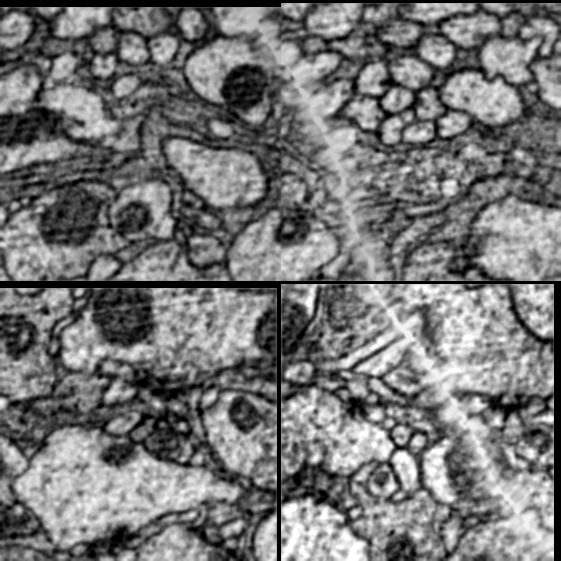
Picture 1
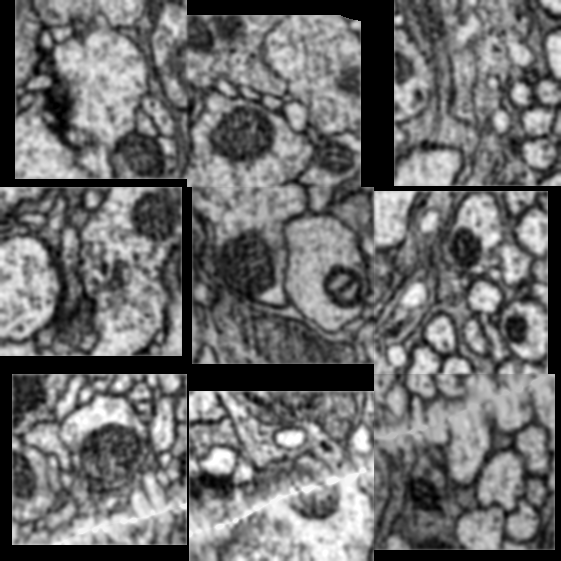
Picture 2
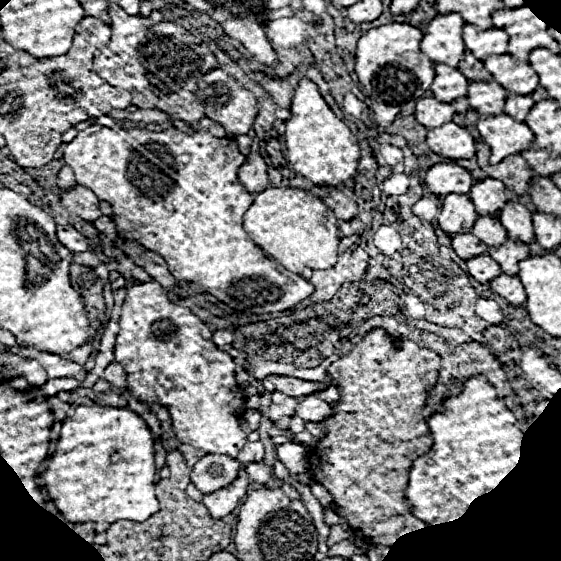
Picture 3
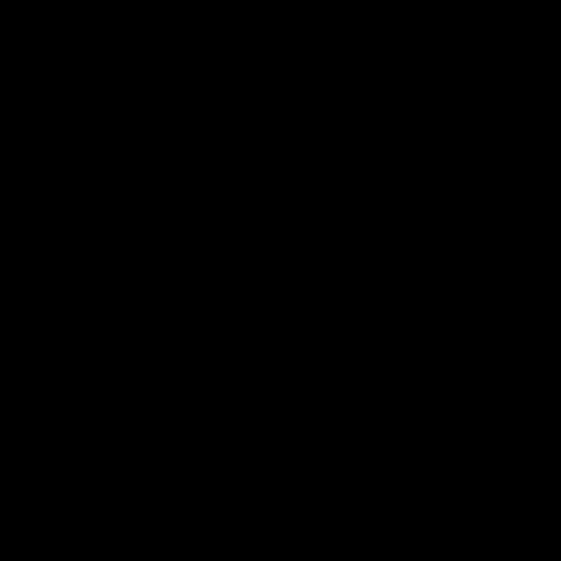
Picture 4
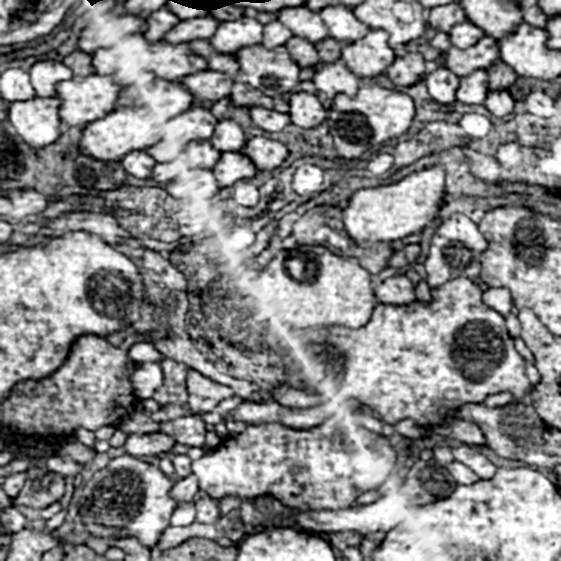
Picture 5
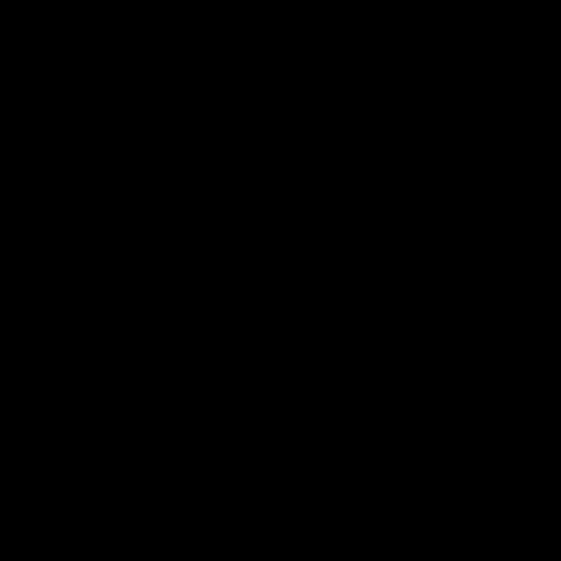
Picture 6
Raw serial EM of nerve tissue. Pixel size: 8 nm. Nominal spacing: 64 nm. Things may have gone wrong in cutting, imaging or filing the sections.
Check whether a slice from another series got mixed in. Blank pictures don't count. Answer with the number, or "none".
none

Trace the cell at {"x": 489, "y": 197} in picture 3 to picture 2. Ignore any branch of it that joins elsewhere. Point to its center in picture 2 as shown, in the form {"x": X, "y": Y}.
{"x": 456, "y": 371}

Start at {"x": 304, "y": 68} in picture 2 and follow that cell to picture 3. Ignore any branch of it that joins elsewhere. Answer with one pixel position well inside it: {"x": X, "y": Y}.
{"x": 158, "y": 66}

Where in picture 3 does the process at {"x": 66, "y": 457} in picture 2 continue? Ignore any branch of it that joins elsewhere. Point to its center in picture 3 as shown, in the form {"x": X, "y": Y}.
{"x": 223, "y": 560}

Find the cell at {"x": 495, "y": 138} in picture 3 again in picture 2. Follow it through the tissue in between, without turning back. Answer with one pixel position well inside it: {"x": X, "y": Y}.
{"x": 525, "y": 324}

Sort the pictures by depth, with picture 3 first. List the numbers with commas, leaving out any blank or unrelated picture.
3, 1, 5, 2

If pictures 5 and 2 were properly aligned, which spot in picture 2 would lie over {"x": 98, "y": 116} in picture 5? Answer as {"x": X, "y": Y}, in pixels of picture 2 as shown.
{"x": 483, "y": 476}

